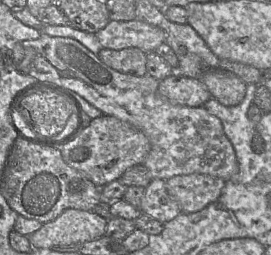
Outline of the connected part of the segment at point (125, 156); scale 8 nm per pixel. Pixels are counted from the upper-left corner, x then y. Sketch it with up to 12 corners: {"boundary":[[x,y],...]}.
{"boundary":[[102,114],[59,148],[102,188],[143,163],[142,131]]}

